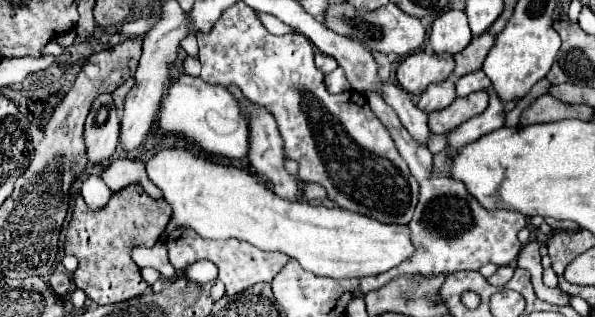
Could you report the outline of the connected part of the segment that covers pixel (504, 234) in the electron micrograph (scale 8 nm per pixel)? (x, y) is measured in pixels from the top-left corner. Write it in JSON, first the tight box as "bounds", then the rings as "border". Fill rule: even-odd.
{"bounds":[360,91,528,291],"border":[[[366,91],[368,105],[374,111],[374,115],[382,121],[382,125],[392,135],[392,141],[396,143],[398,153],[408,163],[412,175],[420,183],[420,201],[416,205],[414,217],[408,223],[412,235],[414,235],[414,247],[416,253],[406,259],[406,263],[398,265],[396,269],[390,269],[382,275],[360,279],[362,291],[374,291],[382,285],[386,285],[394,277],[402,275],[450,275],[454,271],[478,271],[486,263],[494,263],[498,267],[510,265],[520,249],[522,243],[518,241],[518,231],[528,225],[528,219],[518,211],[508,209],[484,209],[466,189],[466,185],[450,173],[434,173],[434,161],[432,153],[426,147],[418,147],[414,139],[410,139],[408,131],[398,123],[398,117],[394,115],[394,109],[382,99],[382,91]]]}

